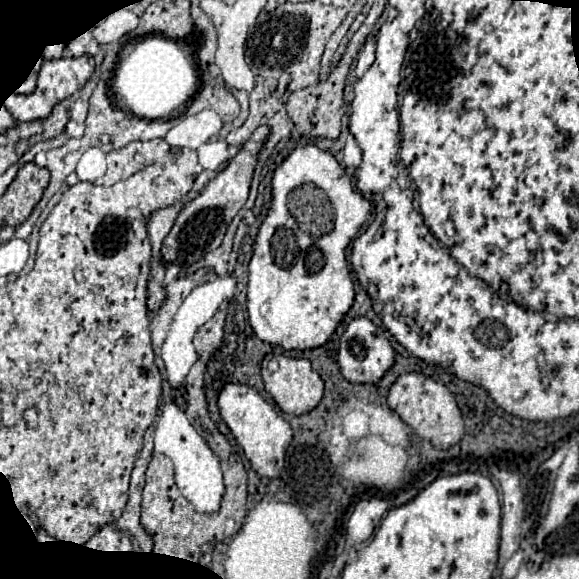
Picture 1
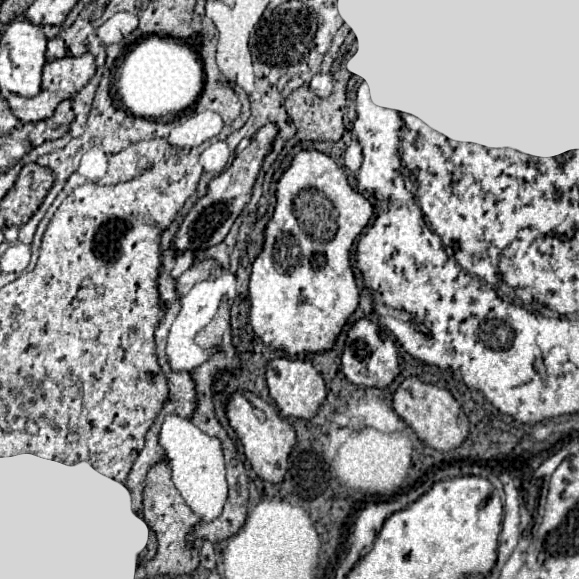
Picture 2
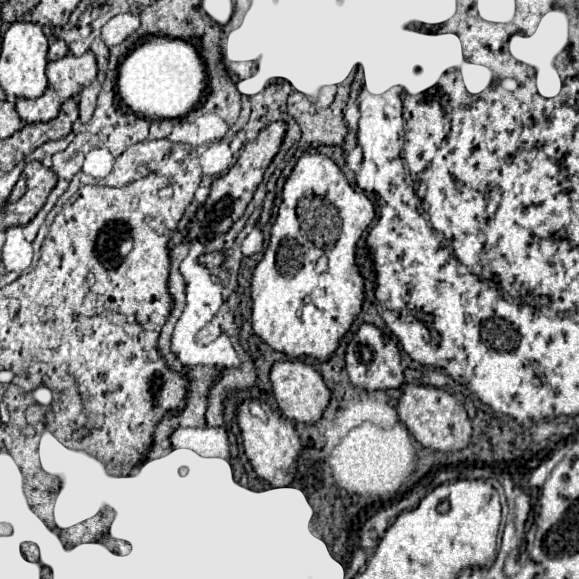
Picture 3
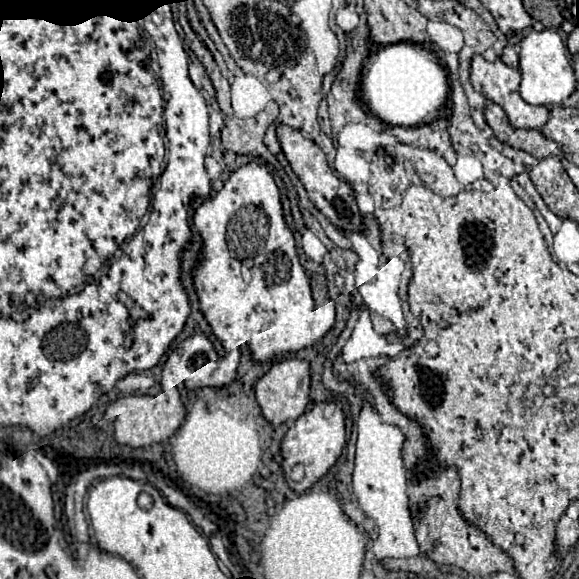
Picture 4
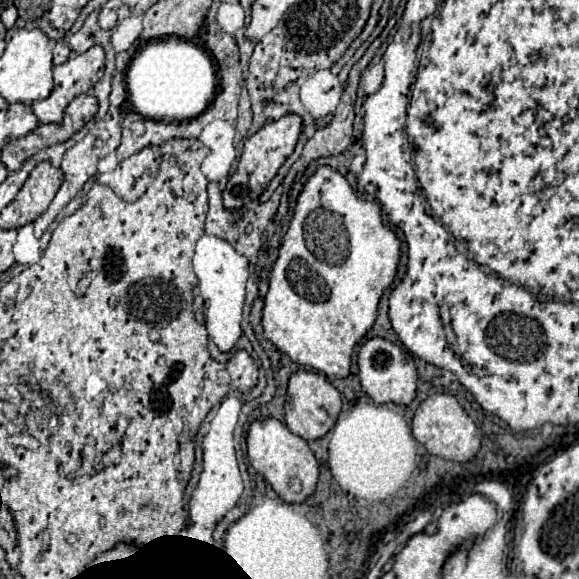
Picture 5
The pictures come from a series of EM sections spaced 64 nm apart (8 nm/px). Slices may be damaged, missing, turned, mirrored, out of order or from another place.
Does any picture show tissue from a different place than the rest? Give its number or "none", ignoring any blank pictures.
none

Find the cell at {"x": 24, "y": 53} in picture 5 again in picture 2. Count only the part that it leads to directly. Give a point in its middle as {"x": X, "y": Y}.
{"x": 22, "y": 51}

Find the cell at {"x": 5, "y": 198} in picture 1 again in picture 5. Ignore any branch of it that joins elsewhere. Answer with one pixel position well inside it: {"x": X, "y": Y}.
{"x": 43, "y": 180}

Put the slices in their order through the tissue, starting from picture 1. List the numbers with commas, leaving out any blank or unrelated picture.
1, 2, 3, 4, 5

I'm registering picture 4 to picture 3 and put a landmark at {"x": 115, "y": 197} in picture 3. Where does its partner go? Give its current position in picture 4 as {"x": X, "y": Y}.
{"x": 453, "y": 203}

